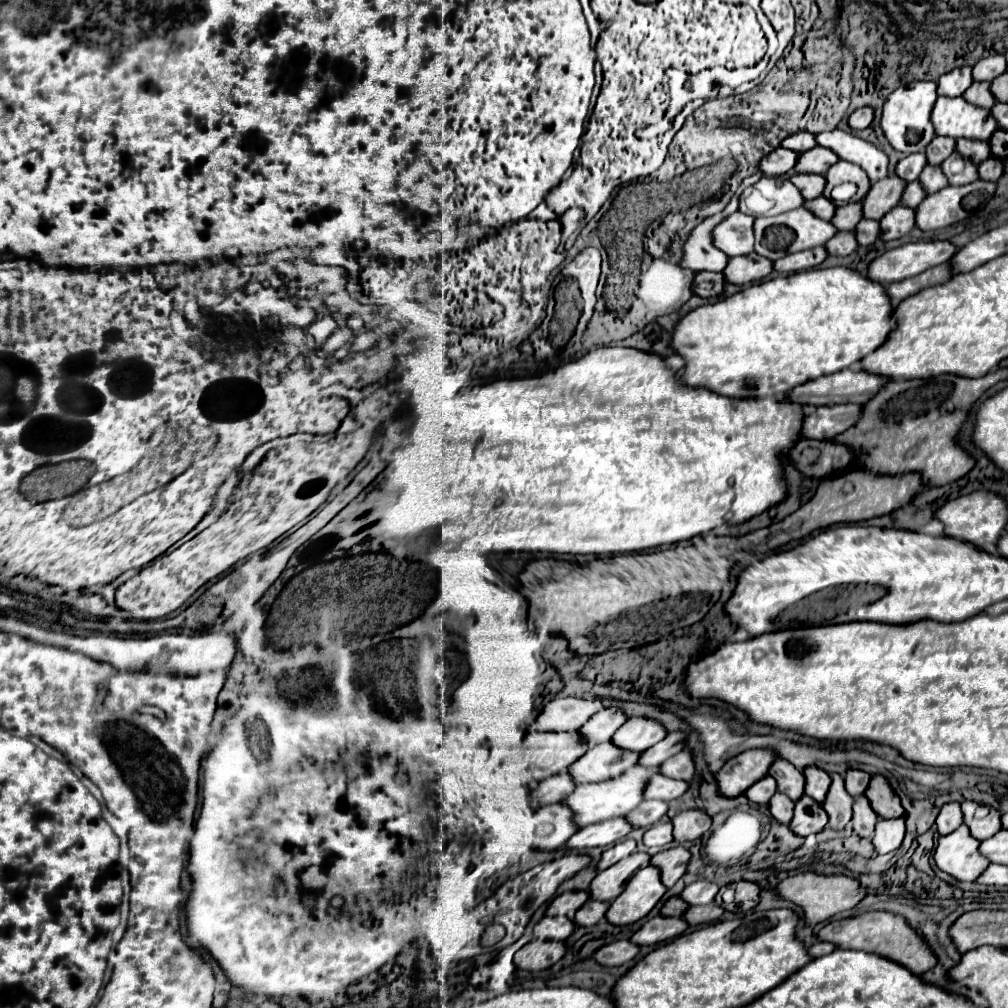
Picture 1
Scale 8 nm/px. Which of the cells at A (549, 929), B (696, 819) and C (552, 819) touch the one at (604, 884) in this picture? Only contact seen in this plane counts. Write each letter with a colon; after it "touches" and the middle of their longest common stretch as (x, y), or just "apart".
A: apart
B: apart
C: apart

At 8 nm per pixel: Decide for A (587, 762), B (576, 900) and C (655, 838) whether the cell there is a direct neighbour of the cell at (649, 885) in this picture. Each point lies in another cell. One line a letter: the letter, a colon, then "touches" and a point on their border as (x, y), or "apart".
A: apart
B: apart
C: apart

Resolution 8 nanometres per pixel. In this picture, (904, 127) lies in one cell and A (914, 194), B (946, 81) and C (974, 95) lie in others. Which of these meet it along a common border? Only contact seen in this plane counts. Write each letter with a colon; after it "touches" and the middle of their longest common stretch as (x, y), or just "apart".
A: apart
B: touches (936, 88)
C: apart

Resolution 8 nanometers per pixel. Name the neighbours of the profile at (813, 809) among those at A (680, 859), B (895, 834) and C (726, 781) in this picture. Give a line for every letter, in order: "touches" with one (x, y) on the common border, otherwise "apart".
A: apart
B: apart
C: apart

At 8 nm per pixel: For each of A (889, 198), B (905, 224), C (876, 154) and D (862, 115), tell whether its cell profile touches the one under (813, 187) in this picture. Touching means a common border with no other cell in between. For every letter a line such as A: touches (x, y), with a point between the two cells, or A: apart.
A: apart
B: apart
C: apart
D: apart

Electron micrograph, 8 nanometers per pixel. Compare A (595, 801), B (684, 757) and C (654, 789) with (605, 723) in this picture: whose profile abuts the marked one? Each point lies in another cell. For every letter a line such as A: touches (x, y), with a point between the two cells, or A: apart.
A: apart
B: apart
C: apart

